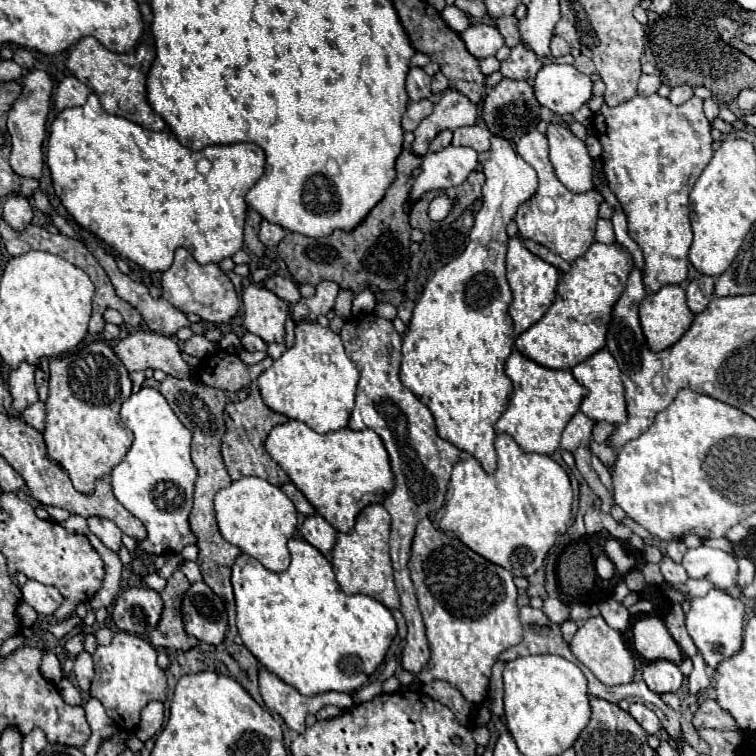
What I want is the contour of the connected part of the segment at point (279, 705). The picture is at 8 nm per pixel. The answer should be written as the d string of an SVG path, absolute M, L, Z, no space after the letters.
M266 669L260 671L260 693L266 707L278 713L284 719L284 723L296 733L302 733L306 729L304 727L306 715L320 711L324 705L334 705L340 709L350 709L354 705L352 695L348 693L332 691L332 693L314 695L314 697L300 695L292 685L284 683L282 679L278 679L274 673Z

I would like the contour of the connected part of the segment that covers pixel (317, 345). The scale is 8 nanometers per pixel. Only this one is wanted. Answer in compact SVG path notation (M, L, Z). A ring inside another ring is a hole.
M300 323L294 347L258 377L258 389L272 411L302 421L316 433L330 433L348 425L358 379L360 371L344 353L338 333L318 323Z

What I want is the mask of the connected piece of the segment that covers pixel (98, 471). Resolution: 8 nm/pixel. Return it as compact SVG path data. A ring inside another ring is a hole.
M94 341L90 345L68 351L64 357L50 361L50 395L46 401L46 429L44 441L48 455L68 471L76 491L90 495L94 491L94 481L108 475L114 465L118 465L132 445L132 431L120 423L120 405L130 397L132 381L126 367L114 355L112 347L104 341Z

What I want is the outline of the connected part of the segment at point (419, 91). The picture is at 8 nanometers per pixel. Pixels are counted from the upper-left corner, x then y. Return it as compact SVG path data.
M412 67L408 73L408 81L406 81L406 91L410 101L420 101L424 97L430 97L430 75L422 69L422 67Z

